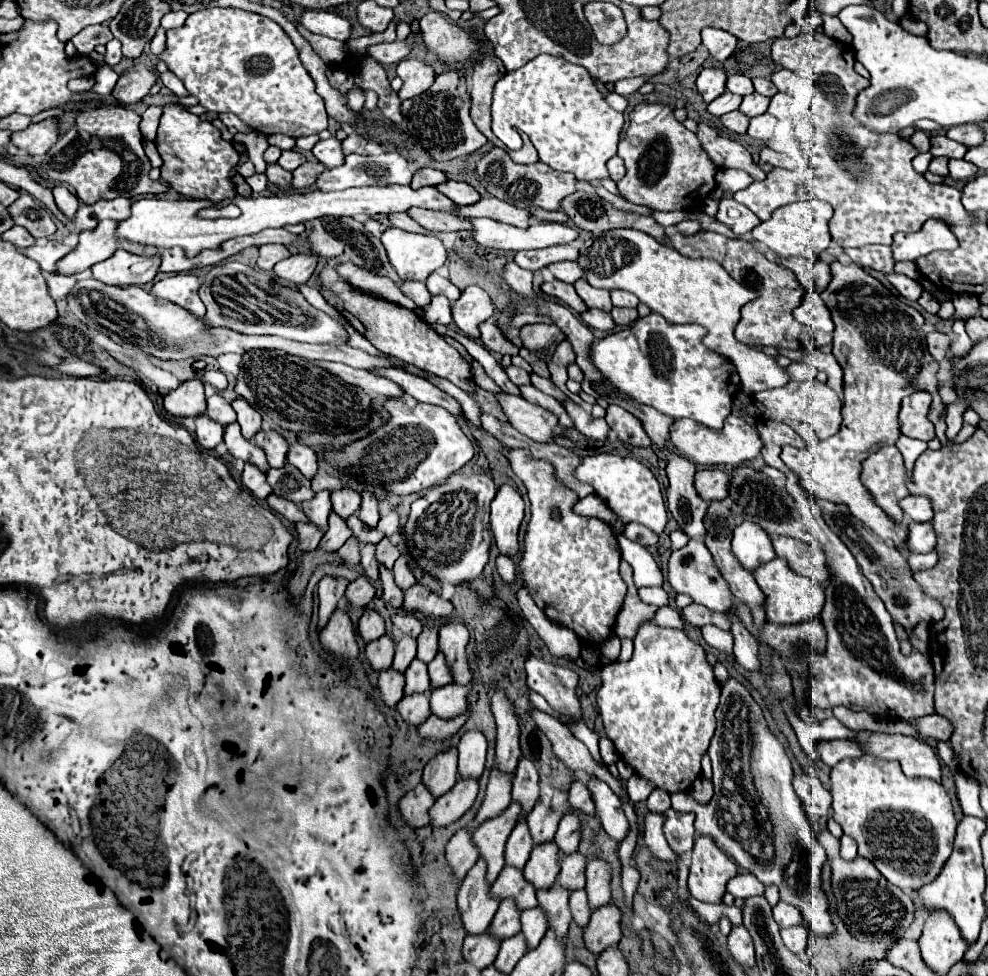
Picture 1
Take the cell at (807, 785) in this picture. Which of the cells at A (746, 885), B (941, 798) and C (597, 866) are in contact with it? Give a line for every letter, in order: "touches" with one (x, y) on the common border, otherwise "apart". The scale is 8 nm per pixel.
A: apart
B: touches (831, 802)
C: apart

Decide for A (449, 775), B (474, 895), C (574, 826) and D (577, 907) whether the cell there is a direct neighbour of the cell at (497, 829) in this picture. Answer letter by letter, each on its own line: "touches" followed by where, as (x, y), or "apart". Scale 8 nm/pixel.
A: apart
B: touches (486, 869)
C: apart
D: apart

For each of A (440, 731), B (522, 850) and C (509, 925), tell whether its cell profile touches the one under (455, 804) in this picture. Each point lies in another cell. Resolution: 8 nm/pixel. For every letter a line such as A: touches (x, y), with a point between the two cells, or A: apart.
A: apart
B: apart
C: apart

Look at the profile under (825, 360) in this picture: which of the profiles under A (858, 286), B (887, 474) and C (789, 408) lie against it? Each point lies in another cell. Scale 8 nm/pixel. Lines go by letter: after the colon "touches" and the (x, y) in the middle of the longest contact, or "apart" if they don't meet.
A: touches (837, 361)
B: apart
C: touches (834, 388)

